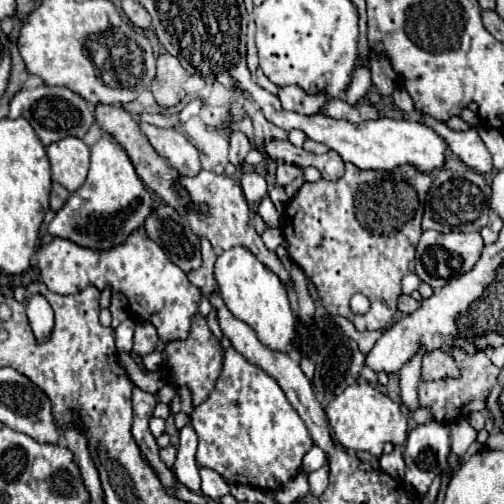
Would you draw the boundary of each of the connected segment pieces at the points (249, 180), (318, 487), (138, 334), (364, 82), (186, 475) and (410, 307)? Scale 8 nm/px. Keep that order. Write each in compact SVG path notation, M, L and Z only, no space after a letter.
M245 171L241 177L241 187L245 193L245 199L249 203L259 203L267 195L267 181L263 175L255 171Z
M323 465L321 469L313 471L309 475L309 485L311 485L311 493L315 497L319 497L325 489L327 489L327 483L329 483L329 465Z
M139 323L135 327L133 353L137 353L137 355L151 353L157 347L157 341L159 341L159 335L157 335L155 327L151 327L151 323Z
M355 67L353 71L353 81L349 85L349 89L345 91L345 101L355 105L361 97L365 97L365 93L369 91L371 87L371 71L369 69L363 69L363 67Z
M185 425L181 429L181 443L177 449L177 461L173 469L179 483L183 483L193 493L199 493L201 479L199 479L199 469L195 463L195 453L197 453L197 435L191 425Z
M401 295L399 301L397 301L397 309L399 309L401 313L405 313L405 315L407 315L407 313L413 313L417 307L419 307L419 303L417 303L411 295Z

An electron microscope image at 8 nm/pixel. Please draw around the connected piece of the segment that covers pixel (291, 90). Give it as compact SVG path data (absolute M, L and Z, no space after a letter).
M295 85L281 87L279 99L281 99L281 105L283 105L285 111L295 111L299 115L315 115L329 101L327 95L323 95L323 91L311 95L311 93L303 91L301 87L295 87Z

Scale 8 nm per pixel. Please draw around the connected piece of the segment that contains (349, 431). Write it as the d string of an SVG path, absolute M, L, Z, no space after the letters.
M367 381L349 385L341 395L337 395L327 407L325 407L329 425L335 433L335 439L345 447L353 451L367 451L375 457L383 453L383 445L387 441L403 445L407 439L407 417L403 415L401 407L391 401L387 395L383 395L377 387L369 385Z

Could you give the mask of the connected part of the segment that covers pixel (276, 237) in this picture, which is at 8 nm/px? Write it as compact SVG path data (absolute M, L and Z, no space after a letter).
M267 229L261 237L263 237L265 247L267 247L267 249L271 249L271 251L275 251L275 249L285 241L285 239L283 239L281 229Z

